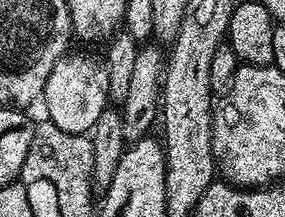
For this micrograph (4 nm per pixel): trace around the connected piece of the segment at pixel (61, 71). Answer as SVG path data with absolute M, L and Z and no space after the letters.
M67 53L52 65L48 81L42 90L41 102L46 103L45 118L56 124L64 133L85 135L93 131L96 117L108 110L108 73L101 58L93 59L90 55Z

